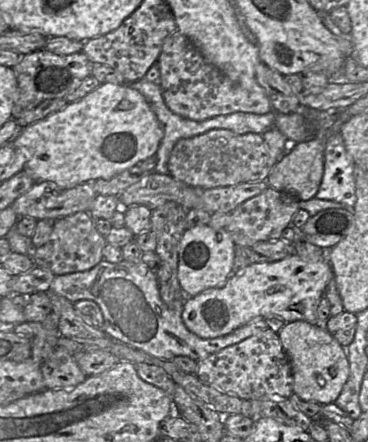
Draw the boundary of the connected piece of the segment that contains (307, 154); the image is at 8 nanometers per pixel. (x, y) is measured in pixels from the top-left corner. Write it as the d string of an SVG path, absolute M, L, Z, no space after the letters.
M325 137L312 138L308 141L292 144L287 140L287 152L271 170L268 187L294 196L299 201L307 201L316 196L324 172Z

